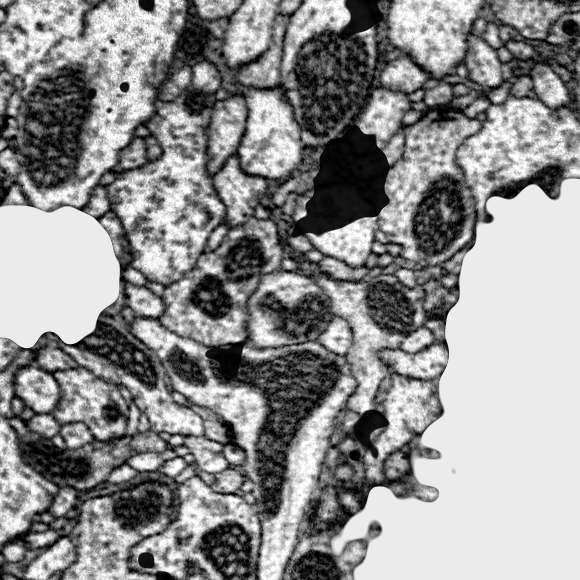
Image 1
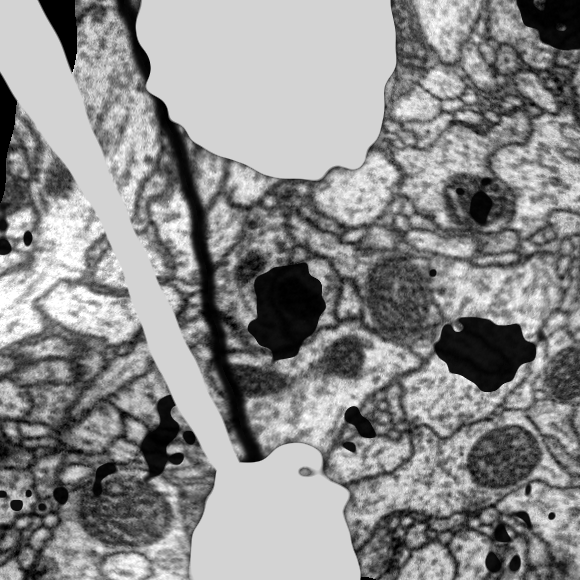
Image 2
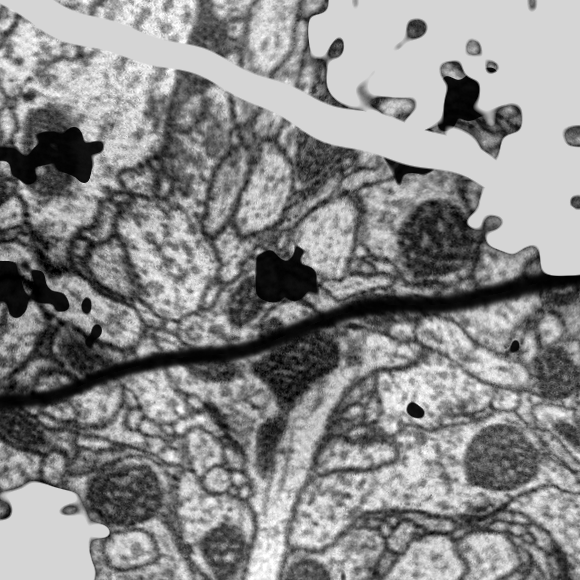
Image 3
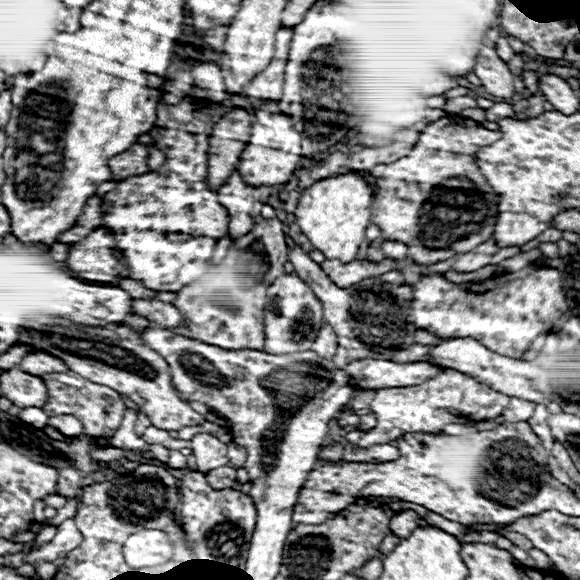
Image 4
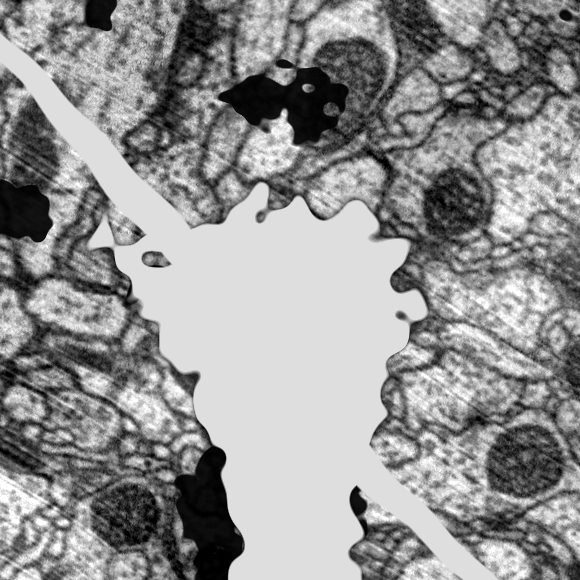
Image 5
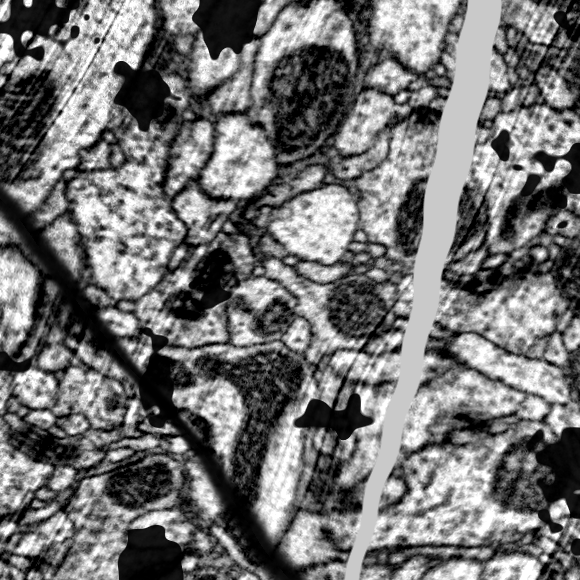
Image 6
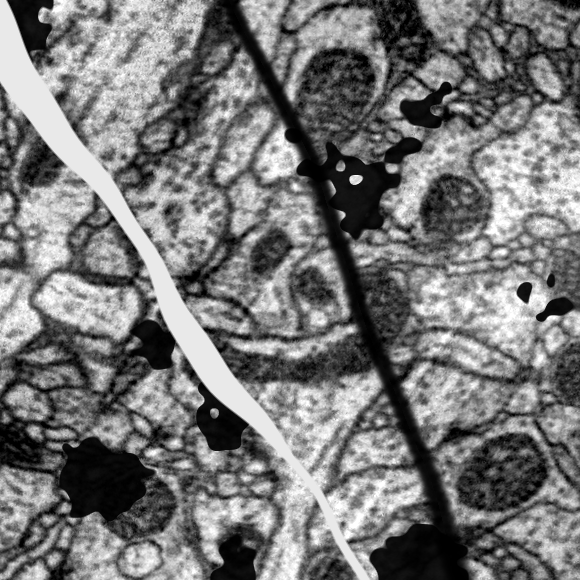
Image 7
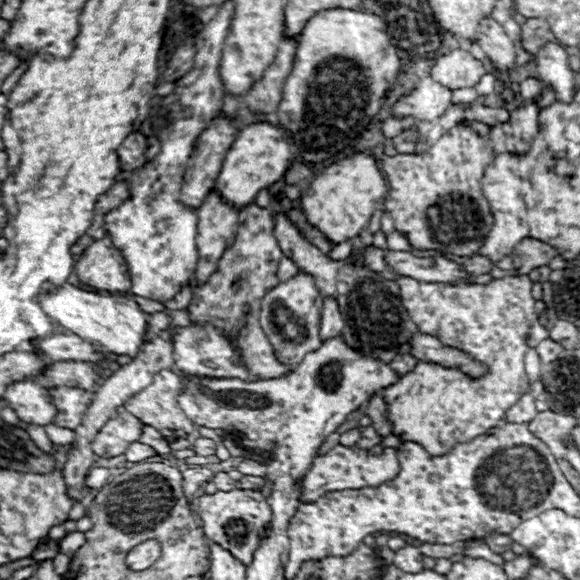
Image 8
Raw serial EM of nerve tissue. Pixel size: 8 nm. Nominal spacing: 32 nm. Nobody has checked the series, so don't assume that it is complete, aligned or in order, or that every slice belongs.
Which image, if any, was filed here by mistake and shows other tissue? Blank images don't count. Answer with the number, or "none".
none

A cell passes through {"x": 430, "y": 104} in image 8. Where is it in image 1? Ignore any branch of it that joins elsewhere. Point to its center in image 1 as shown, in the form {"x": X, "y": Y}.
{"x": 374, "y": 127}

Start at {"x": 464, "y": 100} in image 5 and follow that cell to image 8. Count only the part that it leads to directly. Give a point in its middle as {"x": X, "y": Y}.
{"x": 479, "y": 113}

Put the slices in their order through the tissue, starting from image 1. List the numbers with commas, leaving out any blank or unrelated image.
1, 6, 4, 3, 5, 7, 2, 8

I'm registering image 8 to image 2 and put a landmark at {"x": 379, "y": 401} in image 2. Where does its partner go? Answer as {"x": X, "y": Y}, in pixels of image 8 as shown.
{"x": 360, "y": 416}

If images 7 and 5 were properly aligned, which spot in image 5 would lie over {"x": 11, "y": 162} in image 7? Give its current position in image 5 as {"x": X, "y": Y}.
{"x": 3, "y": 169}

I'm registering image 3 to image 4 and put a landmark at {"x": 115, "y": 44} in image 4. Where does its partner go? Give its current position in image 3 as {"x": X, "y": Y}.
{"x": 119, "y": 68}

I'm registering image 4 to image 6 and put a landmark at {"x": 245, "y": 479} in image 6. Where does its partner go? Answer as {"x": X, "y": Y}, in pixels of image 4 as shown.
{"x": 268, "y": 459}

